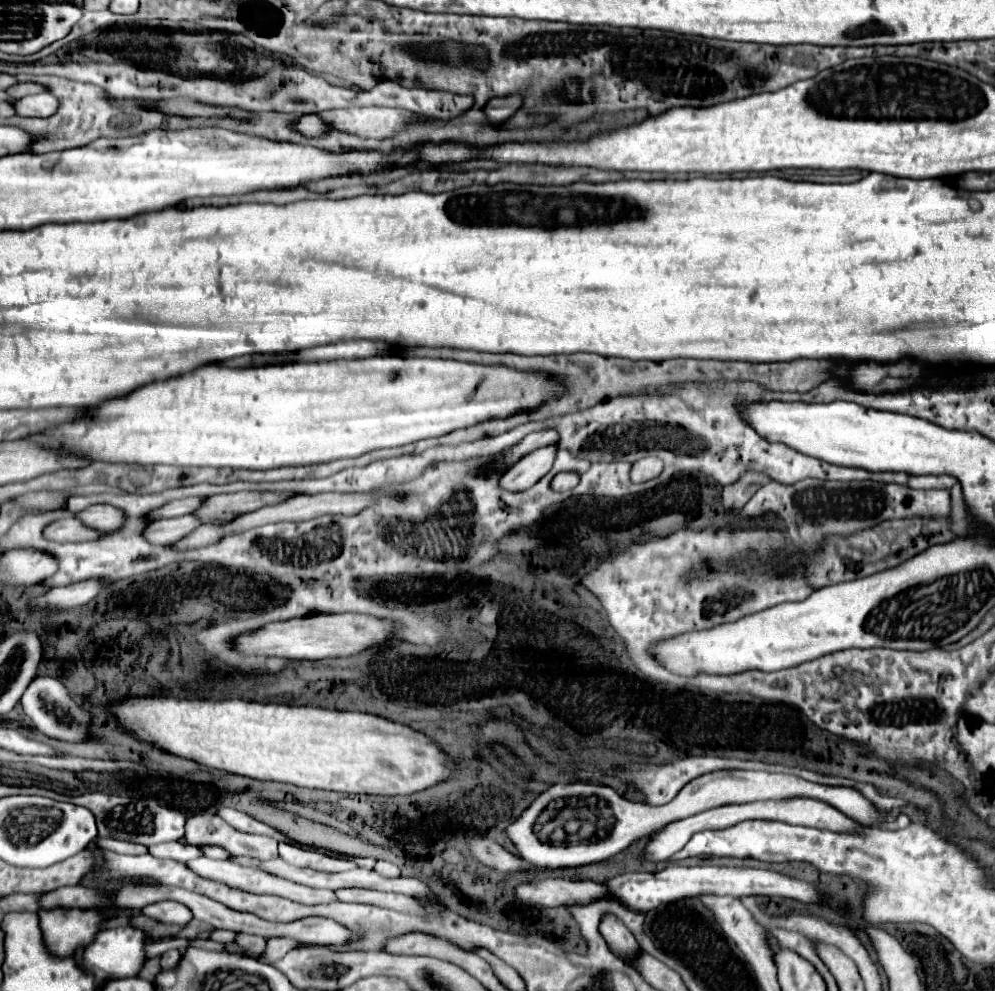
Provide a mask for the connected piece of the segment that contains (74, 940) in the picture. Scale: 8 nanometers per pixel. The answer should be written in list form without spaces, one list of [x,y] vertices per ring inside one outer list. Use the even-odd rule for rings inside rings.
[[[93,909],[39,911],[39,917],[45,943],[61,957],[71,955],[77,945],[91,943],[103,921]]]

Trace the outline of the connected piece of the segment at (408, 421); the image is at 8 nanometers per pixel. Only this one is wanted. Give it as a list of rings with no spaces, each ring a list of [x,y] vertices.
[[[367,357],[367,359],[349,359],[349,361],[317,361],[317,363],[287,363],[287,365],[265,365],[265,367],[247,367],[247,369],[229,369],[217,365],[203,365],[185,375],[177,375],[163,381],[151,381],[125,397],[107,399],[97,405],[97,413],[93,417],[85,417],[85,421],[73,421],[73,425],[61,425],[61,429],[49,429],[49,433],[29,435],[32,442],[49,448],[63,448],[71,452],[89,453],[93,461],[101,463],[127,463],[127,465],[177,465],[177,467],[231,467],[231,469],[277,469],[289,465],[313,465],[325,463],[345,457],[359,457],[375,449],[383,447],[399,447],[419,439],[441,437],[455,429],[463,429],[493,417],[509,417],[519,409],[533,409],[547,401],[549,397],[557,397],[563,393],[563,387],[553,381],[551,375],[543,373],[521,373],[505,367],[485,367],[471,365],[461,361],[445,361],[445,359],[403,359],[403,357]]]

